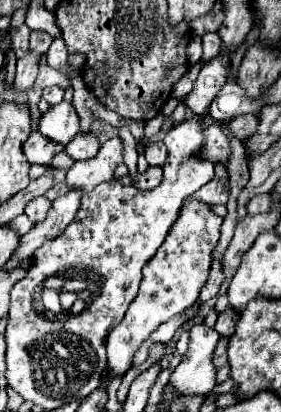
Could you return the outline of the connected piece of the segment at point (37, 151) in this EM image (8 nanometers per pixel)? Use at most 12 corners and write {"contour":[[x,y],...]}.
{"contour":[[34,131],[22,151],[30,163],[48,165],[64,147]]}

